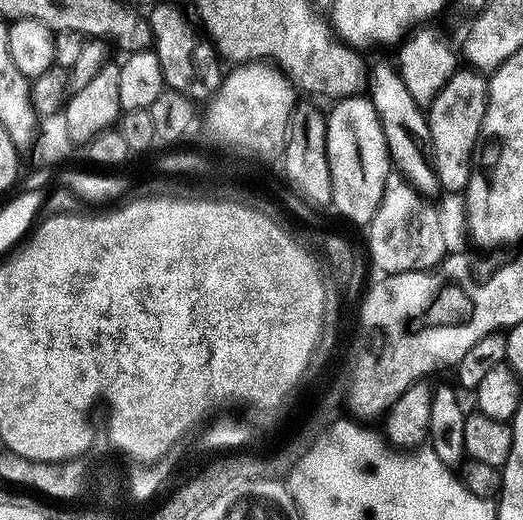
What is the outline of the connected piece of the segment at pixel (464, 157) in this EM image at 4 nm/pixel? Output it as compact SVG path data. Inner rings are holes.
M459 69L429 105L429 150L432 152L439 188L443 192L446 190L462 193L470 184L470 172L476 159L476 148L480 143L482 122L486 112L487 90L487 80L479 72L473 69Z

